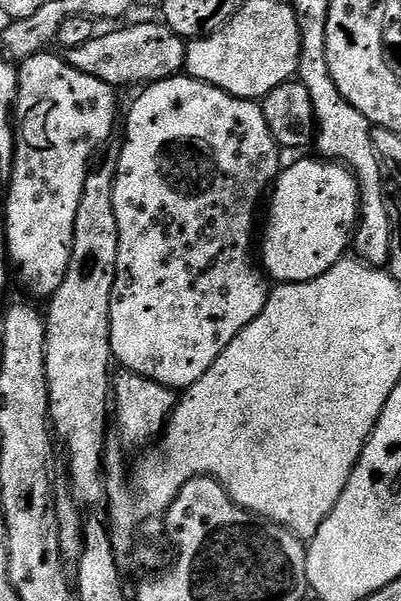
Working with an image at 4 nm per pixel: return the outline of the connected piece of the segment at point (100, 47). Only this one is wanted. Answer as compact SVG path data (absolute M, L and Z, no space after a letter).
M157 22L122 27L107 35L95 34L92 41L69 48L64 55L66 63L72 65L72 69L80 69L80 73L88 73L88 77L96 77L115 89L126 87L129 83L146 85L170 79L185 68L187 40L181 39L165 22Z

